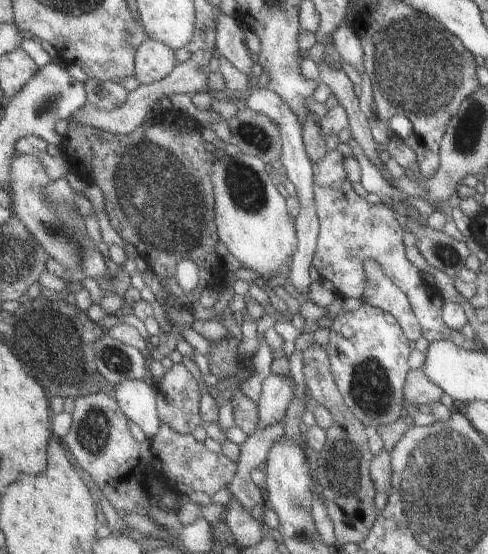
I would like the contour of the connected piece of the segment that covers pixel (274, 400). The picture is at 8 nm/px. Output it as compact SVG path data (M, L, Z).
M269 373L263 381L261 397L257 401L258 429L265 429L286 417L289 405L295 397L295 379L291 373L280 375Z

